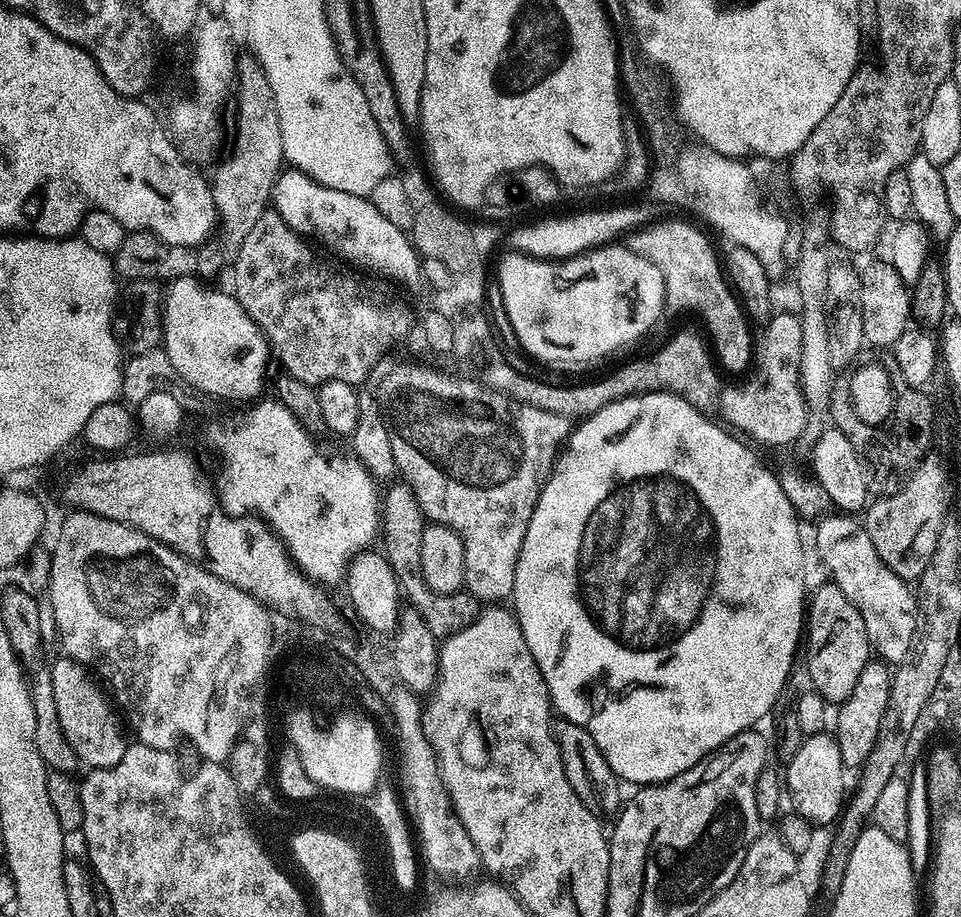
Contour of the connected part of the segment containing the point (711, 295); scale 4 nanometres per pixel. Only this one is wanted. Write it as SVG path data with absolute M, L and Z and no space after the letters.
M658 219L627 233L626 247L658 266L664 279L664 302L669 309L693 312L704 323L719 367L723 371L725 368L728 372L747 373L754 360L754 336L752 340L750 321L726 279L717 249L716 252L712 249L707 234L699 232L694 225L668 219Z

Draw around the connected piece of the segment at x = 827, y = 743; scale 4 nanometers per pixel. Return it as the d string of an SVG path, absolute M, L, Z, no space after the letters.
M823 732L805 736L798 754L794 754L794 758L786 764L786 792L790 800L792 796L791 807L814 826L838 821L846 804L844 775L846 769L835 735Z

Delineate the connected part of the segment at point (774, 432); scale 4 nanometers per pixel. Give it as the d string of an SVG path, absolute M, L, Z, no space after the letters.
M779 312L763 325L764 337L761 340L759 337L758 340L758 363L751 369L747 377L749 380L737 388L721 387L718 393L718 409L724 415L723 423L741 437L749 441L757 440L760 444L769 444L772 448L779 444L795 445L804 432L808 418L808 407L800 390L800 321L793 313L791 316L788 312Z

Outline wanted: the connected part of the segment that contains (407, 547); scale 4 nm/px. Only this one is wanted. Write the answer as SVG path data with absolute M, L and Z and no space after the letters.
M396 482L396 485L382 496L382 519L380 532L384 545L382 551L384 557L390 562L394 570L394 578L400 584L400 591L406 597L407 603L418 610L430 632L437 640L445 640L460 632L466 625L472 625L482 611L481 603L475 596L471 596L466 590L451 592L450 594L438 594L432 592L430 586L422 578L422 534L426 527L426 517L417 504L412 491L407 484Z

